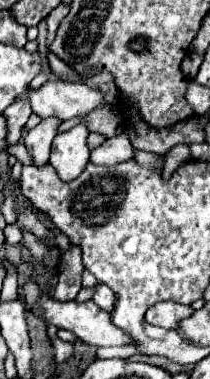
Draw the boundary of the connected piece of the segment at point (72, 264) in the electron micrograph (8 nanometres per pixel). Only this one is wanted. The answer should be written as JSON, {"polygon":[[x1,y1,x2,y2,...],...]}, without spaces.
{"polygon":[[69,245,69,249,61,257,61,269,59,269,59,283,55,285,55,299,75,299,79,289,81,289,81,273,83,273,83,263,81,263,81,247,79,245]]}

